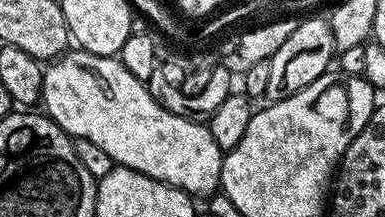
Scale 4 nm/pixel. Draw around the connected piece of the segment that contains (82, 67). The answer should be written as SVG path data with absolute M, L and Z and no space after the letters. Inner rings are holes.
M71 49L59 56L44 70L42 110L48 119L75 139L94 141L116 165L139 171L171 187L179 187L192 197L207 197L220 186L223 178L224 152L213 141L210 126L195 119L186 119L167 110L160 100L151 96L144 80L133 77L118 58L109 55L94 55L82 49Z

